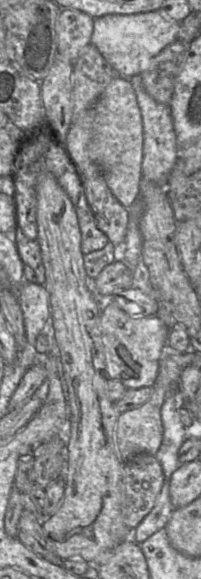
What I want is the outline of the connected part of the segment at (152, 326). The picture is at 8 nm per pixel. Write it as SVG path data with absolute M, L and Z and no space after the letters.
M116 302L109 304L101 316L101 335L109 379L120 381L127 389L152 387L168 334L169 328L158 316L135 318L124 312Z

